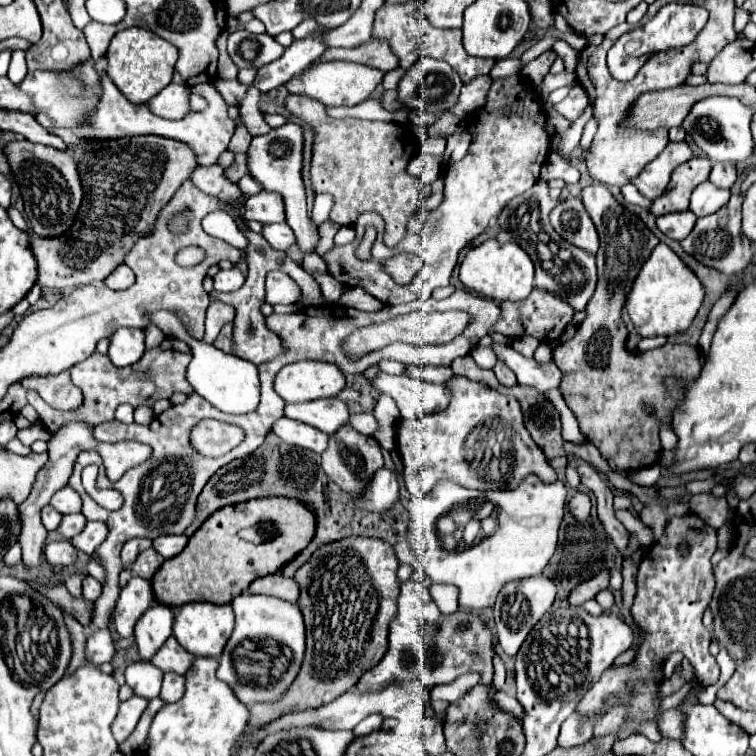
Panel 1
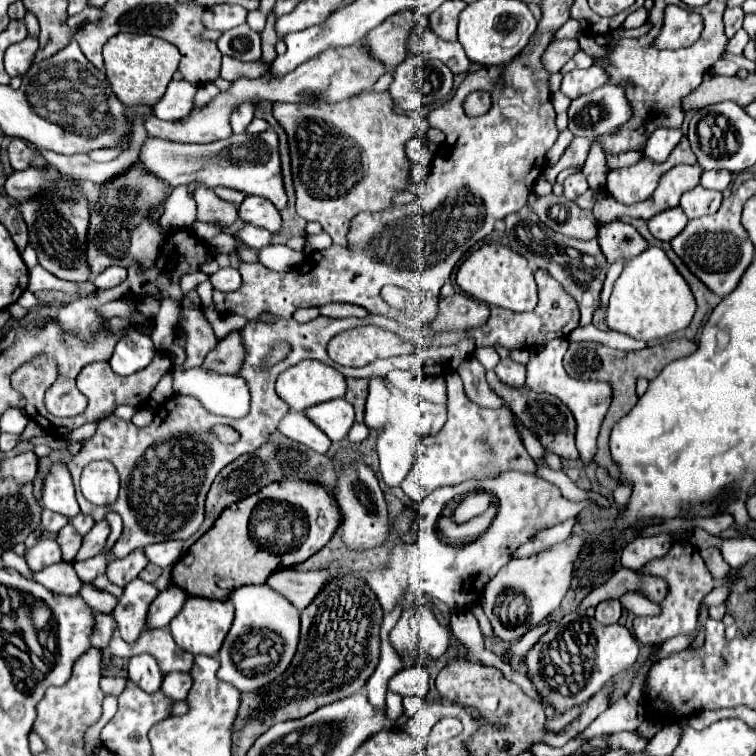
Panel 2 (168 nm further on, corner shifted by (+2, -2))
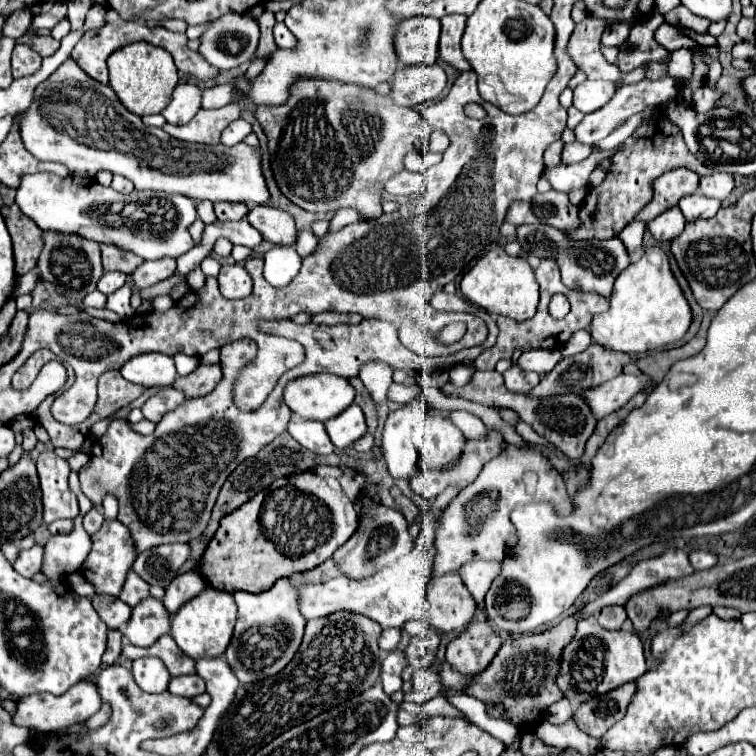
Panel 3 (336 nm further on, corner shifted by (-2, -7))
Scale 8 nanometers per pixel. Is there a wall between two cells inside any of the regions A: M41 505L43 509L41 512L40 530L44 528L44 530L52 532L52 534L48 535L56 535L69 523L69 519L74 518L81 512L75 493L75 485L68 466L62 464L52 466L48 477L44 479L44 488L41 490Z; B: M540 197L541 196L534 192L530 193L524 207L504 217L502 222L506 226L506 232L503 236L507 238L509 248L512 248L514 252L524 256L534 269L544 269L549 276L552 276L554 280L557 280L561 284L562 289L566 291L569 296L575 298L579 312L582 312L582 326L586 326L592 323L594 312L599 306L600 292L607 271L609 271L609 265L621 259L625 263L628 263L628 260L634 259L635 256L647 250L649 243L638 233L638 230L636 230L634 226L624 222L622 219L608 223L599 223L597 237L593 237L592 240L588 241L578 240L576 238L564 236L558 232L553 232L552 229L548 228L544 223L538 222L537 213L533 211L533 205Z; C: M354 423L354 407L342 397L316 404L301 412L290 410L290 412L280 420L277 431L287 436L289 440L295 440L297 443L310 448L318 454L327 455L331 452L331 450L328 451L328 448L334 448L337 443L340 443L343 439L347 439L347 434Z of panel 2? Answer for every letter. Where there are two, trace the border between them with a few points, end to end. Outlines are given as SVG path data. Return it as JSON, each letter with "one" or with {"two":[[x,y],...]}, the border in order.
{"A":{"two":[[43,508],[45,507],[51,511],[66,515],[69,518]]},"B":{"two":[[597,237],[599,249],[608,265]]},"C":{"two":[[303,411],[302,413],[334,445]]}}

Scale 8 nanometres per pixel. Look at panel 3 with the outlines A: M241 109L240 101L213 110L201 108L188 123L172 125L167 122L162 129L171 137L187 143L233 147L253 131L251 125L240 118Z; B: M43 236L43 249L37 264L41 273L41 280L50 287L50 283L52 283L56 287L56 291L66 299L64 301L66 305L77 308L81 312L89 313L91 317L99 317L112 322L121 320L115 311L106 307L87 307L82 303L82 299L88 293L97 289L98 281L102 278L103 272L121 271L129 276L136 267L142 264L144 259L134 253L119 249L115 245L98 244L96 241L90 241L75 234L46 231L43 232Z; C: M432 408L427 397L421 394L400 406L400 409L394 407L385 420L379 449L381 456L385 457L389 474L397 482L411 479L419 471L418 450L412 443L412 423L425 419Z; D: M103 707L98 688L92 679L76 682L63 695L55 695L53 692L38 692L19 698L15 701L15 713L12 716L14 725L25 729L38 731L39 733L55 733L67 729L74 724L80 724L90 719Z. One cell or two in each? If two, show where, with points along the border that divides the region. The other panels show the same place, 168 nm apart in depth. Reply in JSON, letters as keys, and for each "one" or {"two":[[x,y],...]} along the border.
{"A":{"two":[[239,118],[236,118],[220,134],[219,143]]},"B":{"two":[[101,244],[100,261],[103,271]]},"C":"one","D":"one"}

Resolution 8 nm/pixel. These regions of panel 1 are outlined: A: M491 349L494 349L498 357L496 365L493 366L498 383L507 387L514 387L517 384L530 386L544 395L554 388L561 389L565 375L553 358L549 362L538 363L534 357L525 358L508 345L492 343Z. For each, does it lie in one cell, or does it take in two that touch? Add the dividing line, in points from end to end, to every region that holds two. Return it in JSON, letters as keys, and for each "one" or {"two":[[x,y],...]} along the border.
{"A":{"two":[[498,361],[503,361],[513,371],[518,383]]}}

